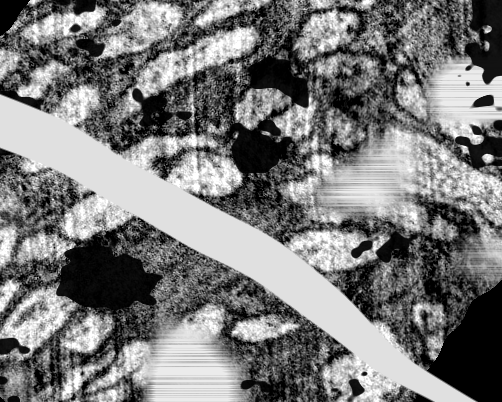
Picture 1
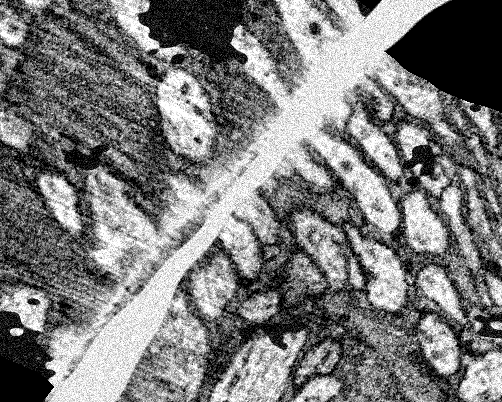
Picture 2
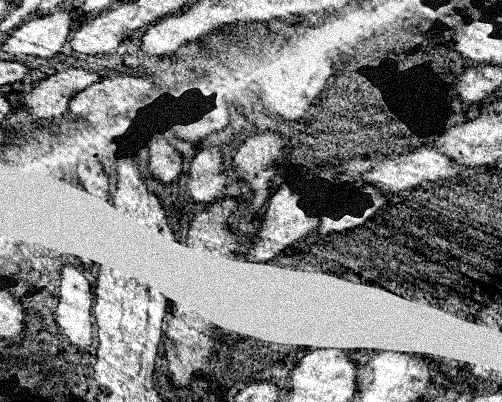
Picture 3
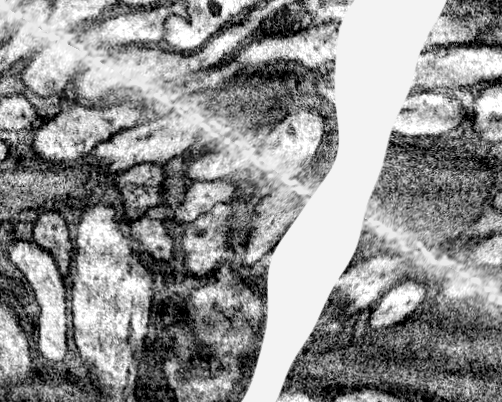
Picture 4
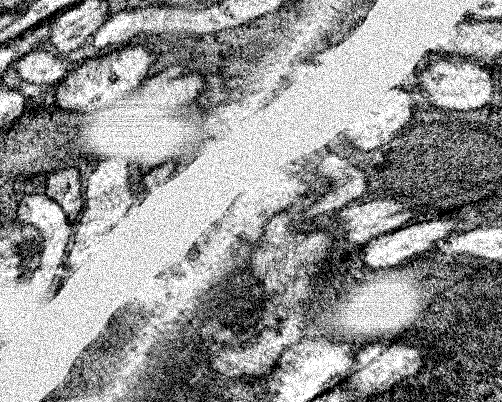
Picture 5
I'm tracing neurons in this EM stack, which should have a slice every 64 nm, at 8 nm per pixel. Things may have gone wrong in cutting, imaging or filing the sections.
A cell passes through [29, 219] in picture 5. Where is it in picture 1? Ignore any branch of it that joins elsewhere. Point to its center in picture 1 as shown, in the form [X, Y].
[463, 129]

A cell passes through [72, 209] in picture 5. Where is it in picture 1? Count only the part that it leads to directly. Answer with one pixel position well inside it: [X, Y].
[406, 91]

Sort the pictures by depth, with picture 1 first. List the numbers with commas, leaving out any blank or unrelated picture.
1, 3, 2, 4, 5

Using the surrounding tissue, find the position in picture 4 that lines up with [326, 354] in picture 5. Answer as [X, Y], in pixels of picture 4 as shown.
[318, 390]

